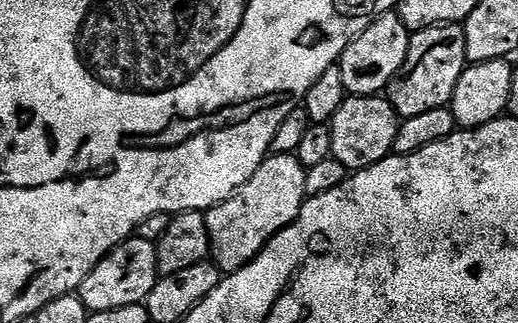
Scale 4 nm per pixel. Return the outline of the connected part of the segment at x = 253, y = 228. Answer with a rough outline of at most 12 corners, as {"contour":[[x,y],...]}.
{"contour":[[271,153],[205,211],[210,258],[247,266],[307,200],[306,167]]}

